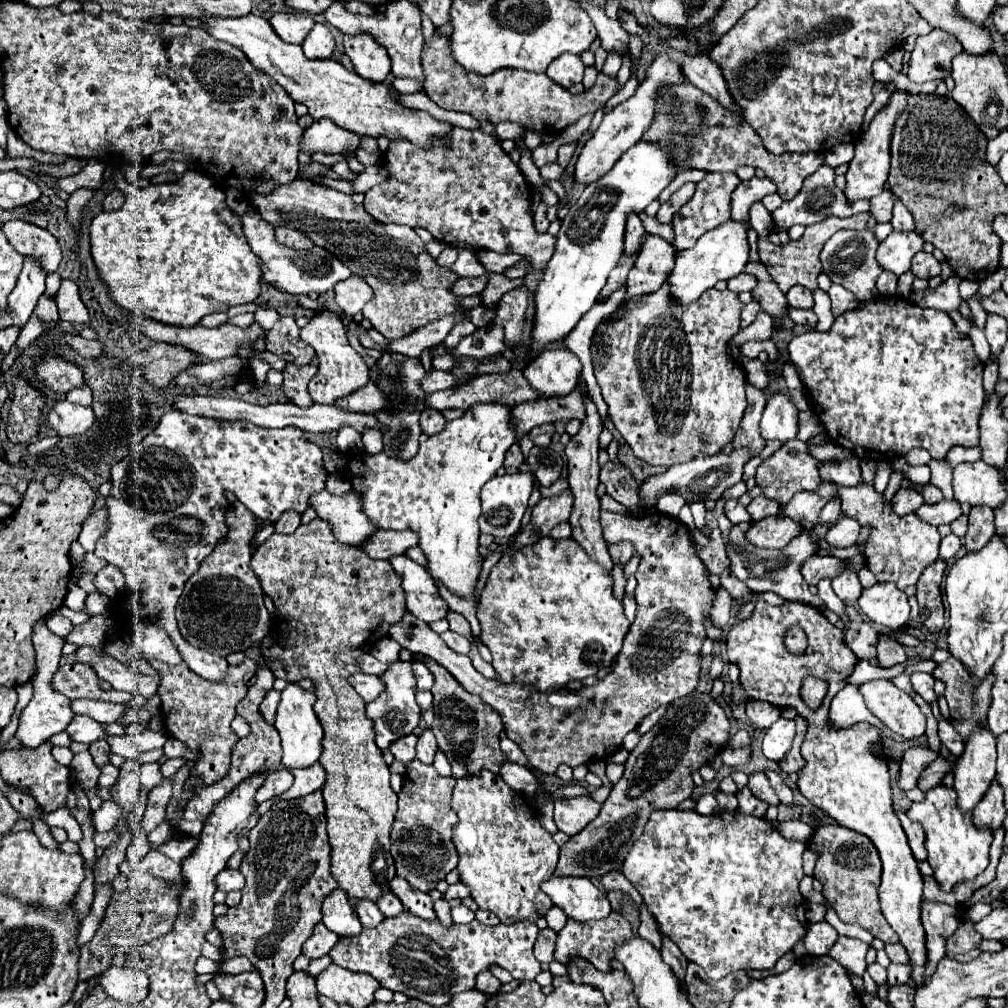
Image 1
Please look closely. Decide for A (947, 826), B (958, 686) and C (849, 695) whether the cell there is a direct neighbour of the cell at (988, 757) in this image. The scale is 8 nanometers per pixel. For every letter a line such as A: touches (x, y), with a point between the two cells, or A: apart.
A: touches (957, 802)
B: touches (974, 731)
C: apart

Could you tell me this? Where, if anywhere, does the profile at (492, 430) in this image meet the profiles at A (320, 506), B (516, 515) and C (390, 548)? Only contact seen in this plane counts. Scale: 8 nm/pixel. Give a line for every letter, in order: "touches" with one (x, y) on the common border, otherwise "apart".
A: touches (363, 508)
B: touches (480, 502)
C: touches (403, 530)

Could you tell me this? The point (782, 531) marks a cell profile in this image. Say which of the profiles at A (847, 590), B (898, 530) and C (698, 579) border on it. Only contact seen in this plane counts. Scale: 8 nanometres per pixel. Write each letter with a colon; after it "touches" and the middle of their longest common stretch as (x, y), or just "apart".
A: apart
B: touches (790, 516)
C: apart

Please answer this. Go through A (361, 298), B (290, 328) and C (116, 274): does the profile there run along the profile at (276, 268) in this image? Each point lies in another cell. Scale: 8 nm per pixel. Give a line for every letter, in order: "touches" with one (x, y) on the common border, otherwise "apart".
A: touches (341, 280)
B: apart
C: touches (243, 233)

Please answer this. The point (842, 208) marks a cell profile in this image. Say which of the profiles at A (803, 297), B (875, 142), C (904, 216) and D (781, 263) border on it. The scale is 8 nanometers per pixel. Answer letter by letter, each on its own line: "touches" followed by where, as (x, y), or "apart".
A: apart
B: touches (845, 196)
C: apart
D: touches (830, 216)

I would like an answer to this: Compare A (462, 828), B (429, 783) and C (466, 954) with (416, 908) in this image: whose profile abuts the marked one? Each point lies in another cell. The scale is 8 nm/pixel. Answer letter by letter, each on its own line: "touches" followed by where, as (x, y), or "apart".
A: apart
B: touches (411, 884)
C: touches (418, 916)

